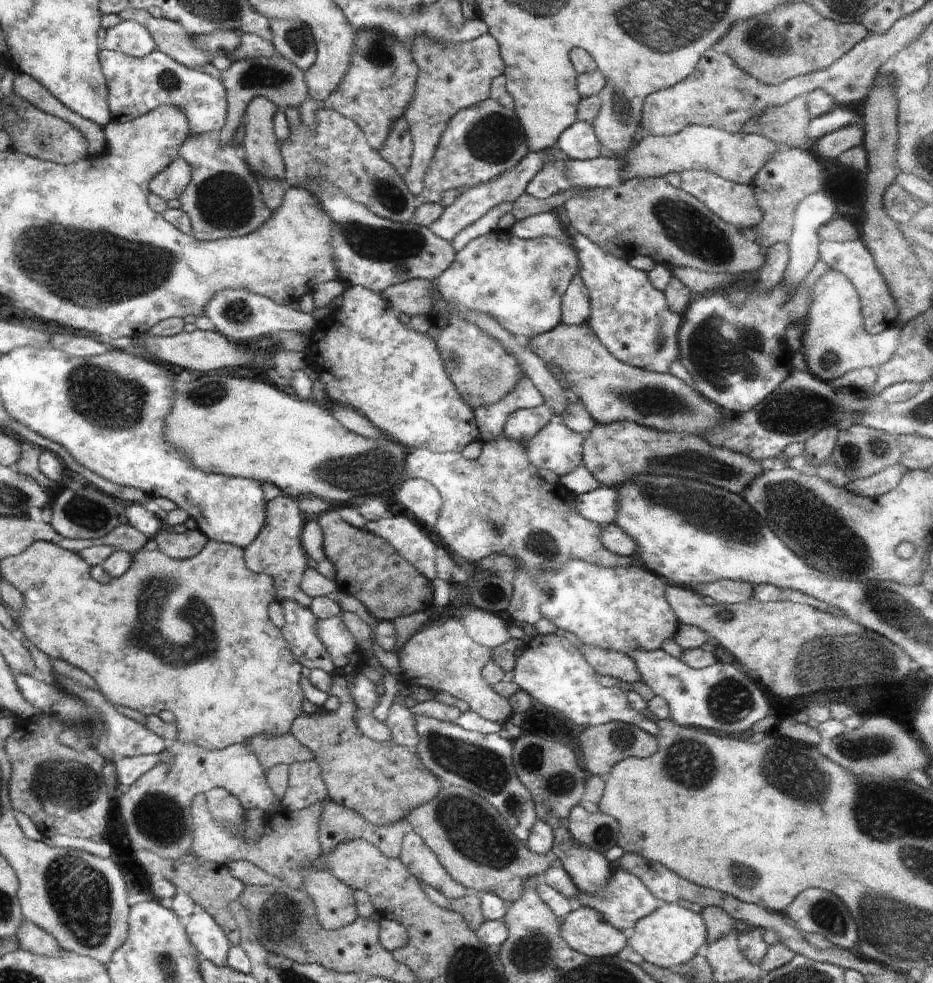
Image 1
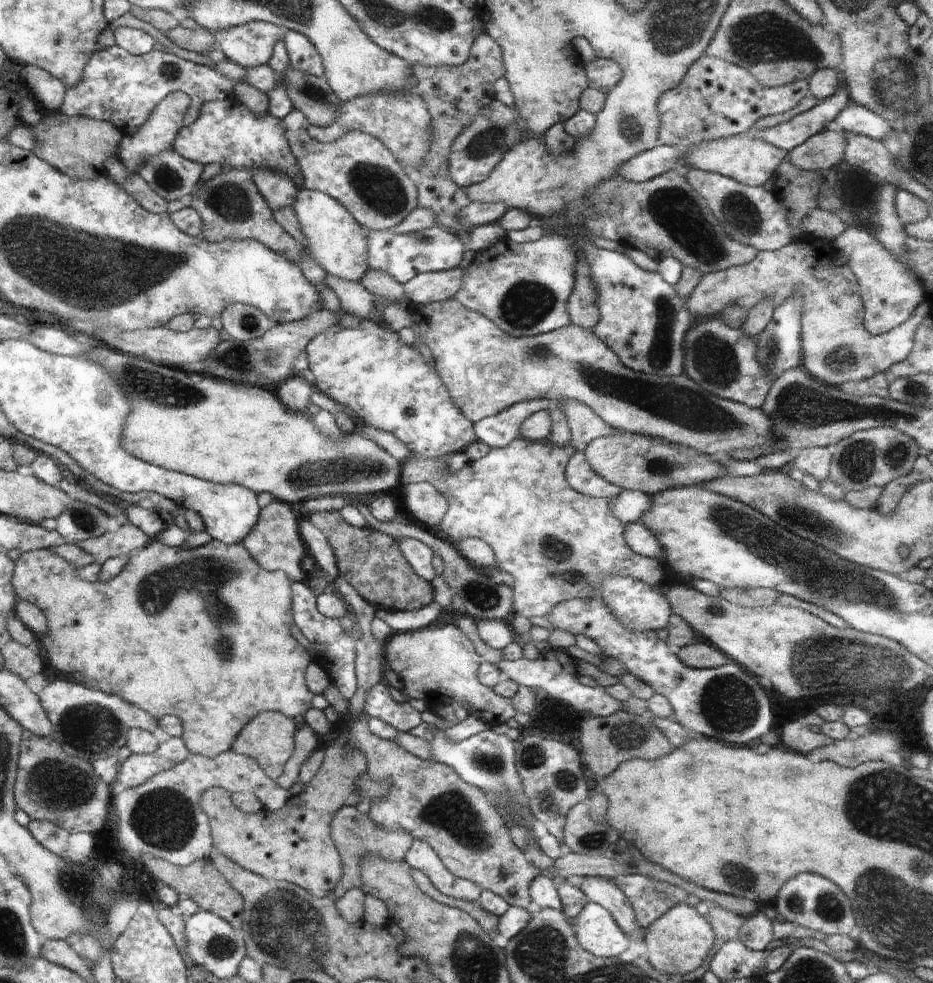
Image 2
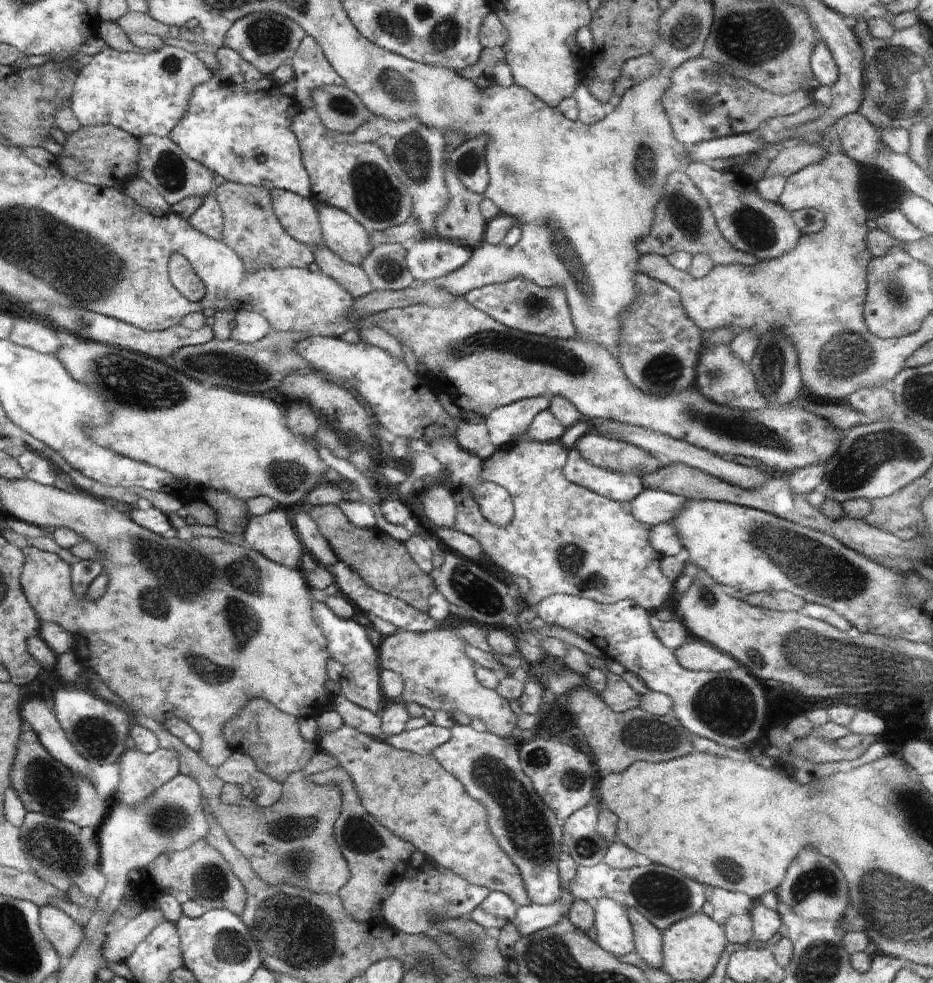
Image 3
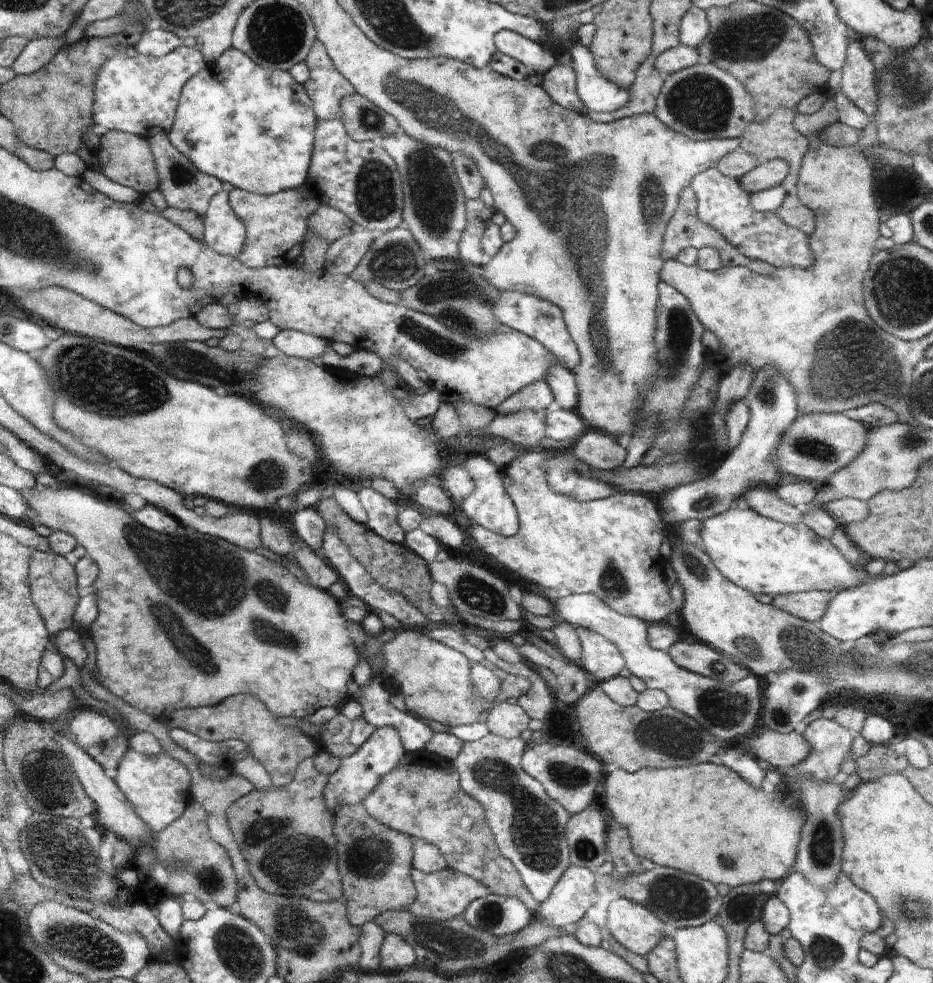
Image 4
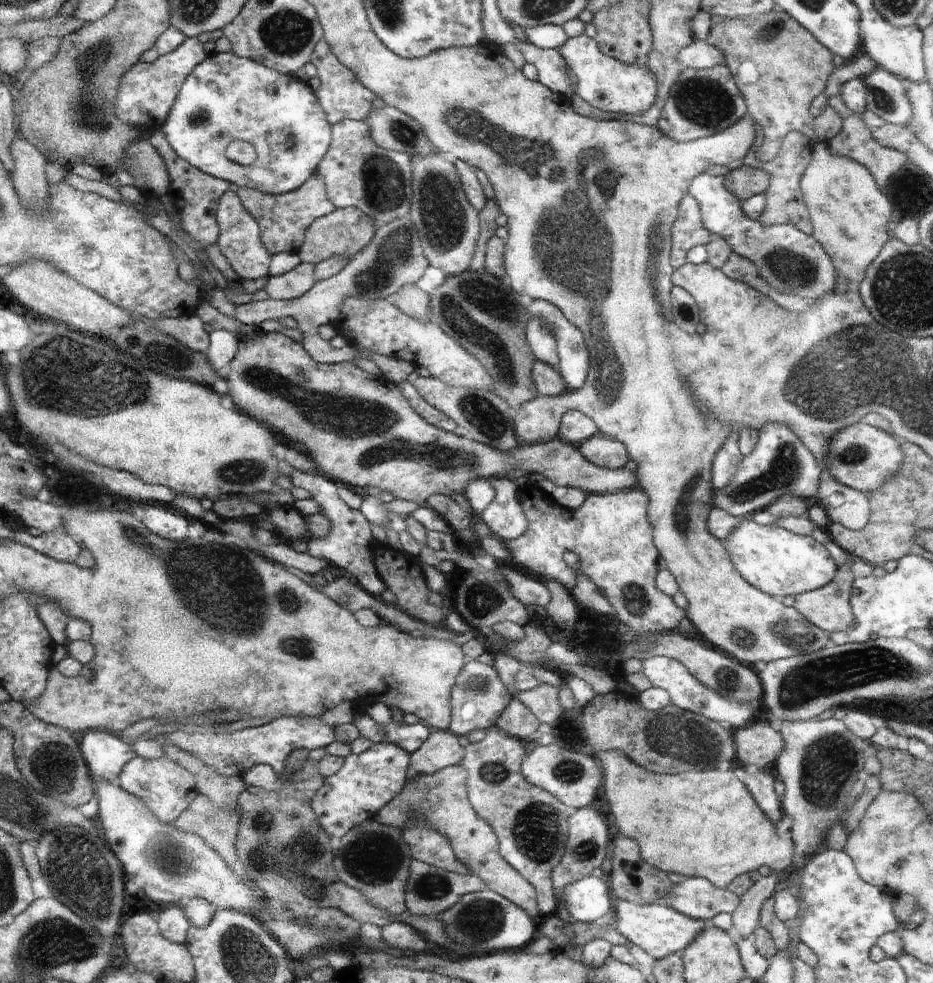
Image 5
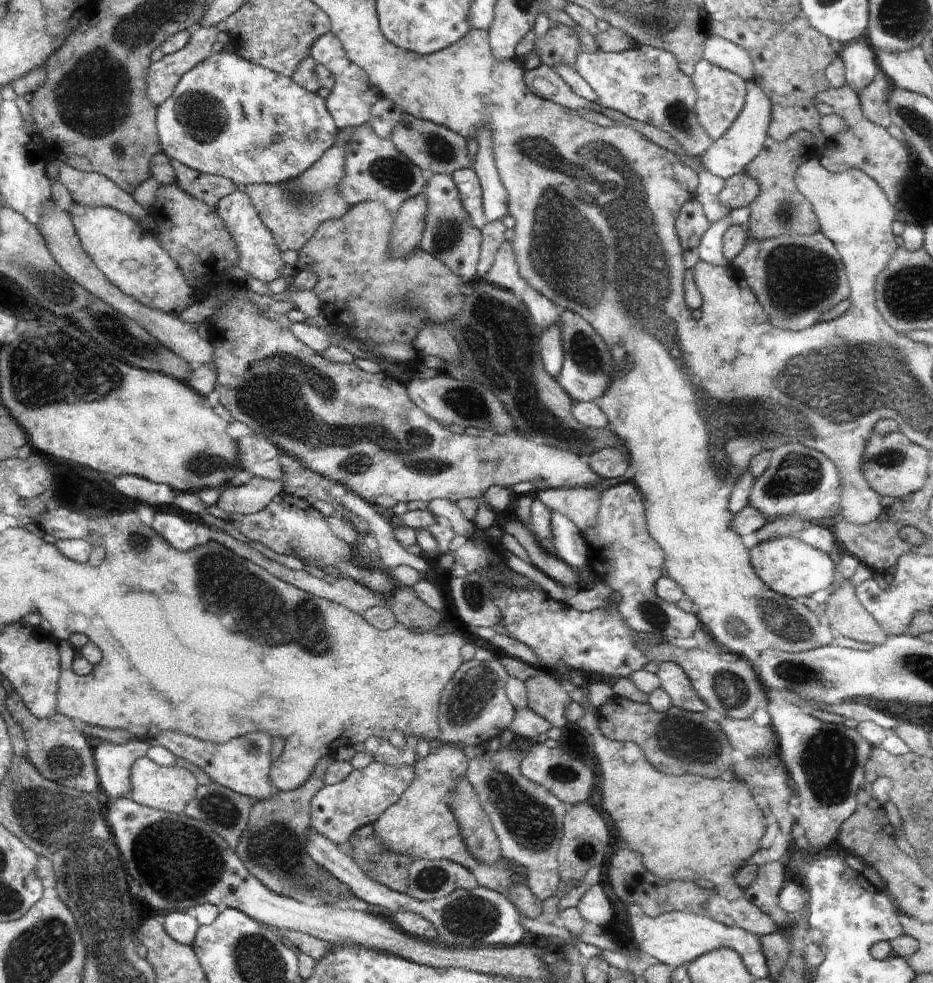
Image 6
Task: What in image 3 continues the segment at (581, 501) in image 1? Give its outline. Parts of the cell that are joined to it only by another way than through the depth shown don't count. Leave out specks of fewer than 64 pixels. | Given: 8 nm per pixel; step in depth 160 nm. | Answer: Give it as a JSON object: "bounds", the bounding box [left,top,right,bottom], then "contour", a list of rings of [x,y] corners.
{"bounds":[631,489,689,527],"contour":[[[644,489],[631,501],[634,516],[651,527],[672,523],[689,502],[685,496]]]}

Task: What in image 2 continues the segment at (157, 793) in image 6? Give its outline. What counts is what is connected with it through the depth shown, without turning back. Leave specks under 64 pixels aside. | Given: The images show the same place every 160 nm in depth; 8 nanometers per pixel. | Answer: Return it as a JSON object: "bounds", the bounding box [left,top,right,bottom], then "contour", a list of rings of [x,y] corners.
{"bounds":[117,737,190,789],"contour":[[[172,737],[151,753],[132,753],[119,765],[117,783],[131,789],[144,784],[149,778],[180,764],[190,755],[184,741]]]}

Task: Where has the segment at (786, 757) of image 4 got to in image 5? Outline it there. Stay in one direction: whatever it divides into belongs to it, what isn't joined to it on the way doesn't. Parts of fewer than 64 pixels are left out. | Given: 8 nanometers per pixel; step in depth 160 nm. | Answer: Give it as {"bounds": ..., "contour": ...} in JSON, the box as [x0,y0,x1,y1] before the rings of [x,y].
{"bounds":[732,720,784,770],"contour":[[[752,720],[738,727],[732,735],[737,748],[735,764],[744,769],[767,770],[784,750],[782,733],[766,720]]]}

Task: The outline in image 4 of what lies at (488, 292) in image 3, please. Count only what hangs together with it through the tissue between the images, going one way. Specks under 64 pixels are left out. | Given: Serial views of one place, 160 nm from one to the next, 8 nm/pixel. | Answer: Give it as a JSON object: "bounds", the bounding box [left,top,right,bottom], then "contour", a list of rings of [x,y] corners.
{"bounds":[493,291,581,371],"contour":[[[500,291],[501,297],[493,309],[496,318],[506,328],[524,333],[541,341],[555,358],[568,370],[574,371],[581,364],[581,353],[577,343],[572,339],[568,325],[565,323],[564,313],[558,305],[541,297],[519,293],[518,291]]]}

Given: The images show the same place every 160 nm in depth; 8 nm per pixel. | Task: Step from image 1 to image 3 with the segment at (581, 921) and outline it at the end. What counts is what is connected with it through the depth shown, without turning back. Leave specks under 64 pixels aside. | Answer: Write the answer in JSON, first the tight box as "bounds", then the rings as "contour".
{"bounds":[594,897,635,958],"contour":[[[602,897],[598,899],[594,914],[596,942],[616,958],[632,953],[635,941],[634,924],[625,905]]]}

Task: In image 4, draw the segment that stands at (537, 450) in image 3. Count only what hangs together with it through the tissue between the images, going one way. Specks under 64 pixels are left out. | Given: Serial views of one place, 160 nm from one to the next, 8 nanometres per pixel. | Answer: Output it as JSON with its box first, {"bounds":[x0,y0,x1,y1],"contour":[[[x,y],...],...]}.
{"bounds":[468,448,672,624],"contour":[[[542,448],[524,450],[505,469],[500,469],[506,492],[511,496],[519,516],[519,529],[515,535],[504,538],[472,521],[468,527],[469,534],[488,556],[494,556],[506,568],[534,584],[540,584],[542,588],[568,590],[574,595],[592,594],[624,616],[638,617],[648,624],[664,622],[672,612],[672,600],[668,594],[668,584],[662,578],[664,566],[669,560],[664,560],[658,554],[662,544],[662,532],[658,526],[664,524],[656,504],[643,494],[614,492],[606,498],[591,501],[577,501],[558,495],[545,475],[555,461],[550,455]]]}

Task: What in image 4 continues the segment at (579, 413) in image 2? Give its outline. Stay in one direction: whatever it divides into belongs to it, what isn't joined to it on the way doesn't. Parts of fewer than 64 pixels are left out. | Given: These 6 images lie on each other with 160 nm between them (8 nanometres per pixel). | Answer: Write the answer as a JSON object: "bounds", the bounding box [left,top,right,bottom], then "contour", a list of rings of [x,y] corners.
{"bounds":[743,487,803,525],"contour":[[[758,487],[743,496],[743,505],[763,517],[789,525],[803,523],[801,508],[787,505],[777,495],[776,488]]]}

